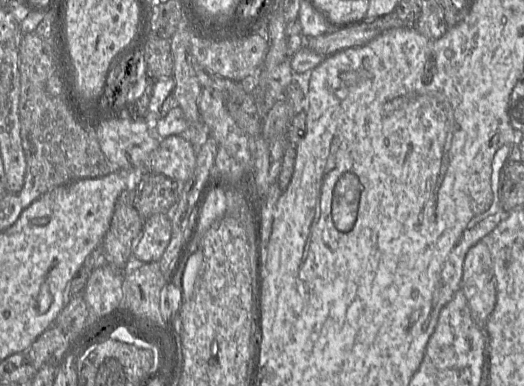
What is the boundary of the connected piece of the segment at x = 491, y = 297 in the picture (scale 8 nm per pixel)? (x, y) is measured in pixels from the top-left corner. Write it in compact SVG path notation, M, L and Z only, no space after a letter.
M484 241L472 246L466 254L461 289L473 318L485 329L496 305L497 288L492 255Z

